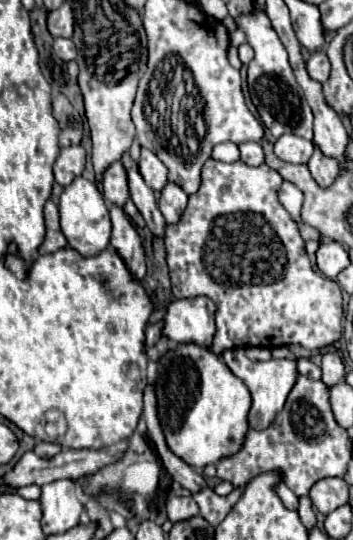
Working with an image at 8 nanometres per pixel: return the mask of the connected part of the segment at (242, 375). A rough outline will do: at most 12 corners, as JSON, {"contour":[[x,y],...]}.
{"contour":[[222,354],[252,394],[250,428],[266,428],[298,378],[294,356],[252,362]]}

